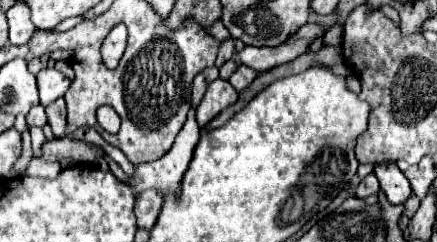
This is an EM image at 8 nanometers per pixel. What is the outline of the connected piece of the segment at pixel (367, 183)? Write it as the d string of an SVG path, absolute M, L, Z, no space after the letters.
M370 173L366 179L360 181L360 185L358 185L358 189L356 189L356 197L358 197L358 199L364 199L364 197L368 197L368 195L376 195L378 191L380 191L380 183L378 183L376 175Z

